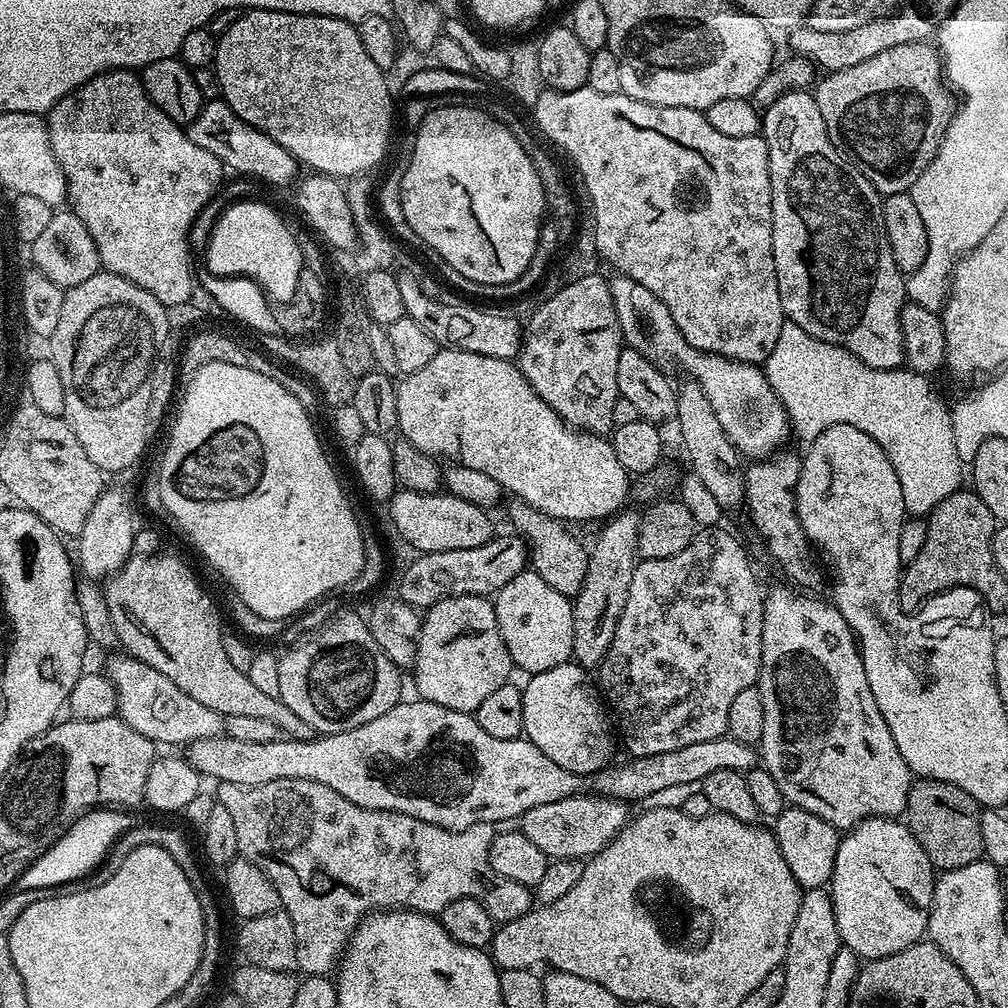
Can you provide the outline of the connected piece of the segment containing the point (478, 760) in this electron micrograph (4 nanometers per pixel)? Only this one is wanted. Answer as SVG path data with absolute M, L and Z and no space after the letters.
M407 700L394 705L386 710L386 714L373 718L371 722L354 726L354 730L320 734L311 740L278 738L274 742L238 742L227 734L196 740L187 745L186 759L192 763L194 770L200 772L201 777L208 779L209 776L220 784L234 782L238 786L249 788L275 780L322 782L322 786L330 786L330 790L338 790L342 798L354 802L354 806L362 806L366 810L401 812L410 818L418 818L422 822L430 822L434 826L442 826L455 832L466 830L475 824L496 826L499 825L499 820L515 821L524 816L526 810L534 810L534 806L546 806L546 802L562 802L562 798L581 794L608 796L612 800L625 802L651 801L659 792L665 792L674 786L699 785L718 770L745 773L758 764L758 752L753 745L743 744L725 734L710 738L710 742L694 742L694 746L682 746L682 750L666 750L666 754L628 758L621 768L609 766L596 773L580 775L564 770L562 766L552 762L538 746L525 738L493 738L486 734L486 730L482 730L482 726L478 726L475 715L450 710L429 700Z

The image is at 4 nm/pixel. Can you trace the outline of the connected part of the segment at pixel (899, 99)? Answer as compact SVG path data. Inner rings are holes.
M931 43L894 46L894 50L882 50L858 66L827 73L824 81L817 83L814 95L818 110L822 110L822 122L830 134L830 142L860 173L876 187L881 197L908 192L912 183L930 166L940 149L949 122L954 115L954 96L946 87L939 51Z

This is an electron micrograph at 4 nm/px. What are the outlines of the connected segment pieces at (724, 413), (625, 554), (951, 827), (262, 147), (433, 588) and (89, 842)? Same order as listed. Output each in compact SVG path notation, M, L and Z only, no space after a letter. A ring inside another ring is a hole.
M616 274L613 277L608 280L610 294L618 314L620 335L631 351L650 358L650 362L659 364L661 369L681 368L686 372L684 374L696 380L702 393L710 400L726 438L741 457L764 458L787 445L784 443L790 437L788 411L769 388L763 367L728 360L724 356L715 356L690 346L690 342L682 338L674 318L670 318L670 310L666 310L666 306L662 306L662 302L654 298L650 290L646 290L646 286L636 284L629 276Z
M622 510L603 525L604 528L590 544L586 578L580 592L572 600L574 618L574 642L572 660L587 670L599 669L614 642L614 630L622 618L626 606L626 594L630 594L630 582L638 563L639 528L641 513Z
M916 778L908 792L906 823L914 838L918 838L918 846L926 850L926 858L930 858L933 869L949 872L958 866L970 866L970 862L983 857L981 811L981 805L966 794L966 790L950 782Z
M222 98L204 103L198 118L187 125L186 131L190 142L195 142L202 146L202 150L214 154L214 158L218 158L225 169L232 171L233 168L244 176L257 176L268 184L291 185L297 179L298 162L290 154L290 150L278 146L278 142L262 134L262 130L242 122L242 118L238 118L238 114L234 114L234 110L230 110L230 106Z
M515 534L493 535L482 546L470 546L470 550L438 550L415 558L400 576L398 596L417 610L427 610L448 596L491 597L530 564L528 545Z
M108 806L85 812L79 820L68 827L67 832L55 846L46 849L37 860L31 861L21 871L18 877L19 887L24 887L28 892L34 891L35 888L56 890L71 880L81 880L89 872L95 872L104 863L116 840L134 824L134 820L124 812L127 811L113 810Z

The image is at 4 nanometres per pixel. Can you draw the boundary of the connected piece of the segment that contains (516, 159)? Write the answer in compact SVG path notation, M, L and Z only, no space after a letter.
M446 106L444 109L434 110L426 114L424 120L415 130L412 152L408 156L405 176L401 182L402 210L405 212L406 222L410 222L410 230L414 230L417 241L425 244L432 252L437 252L449 265L451 271L470 278L470 282L483 284L501 284L514 282L530 266L536 253L536 243L540 241L540 229L546 220L546 205L544 202L544 187L542 179L534 168L527 152L518 144L518 140L502 123L494 119L483 107L467 108L466 106Z

